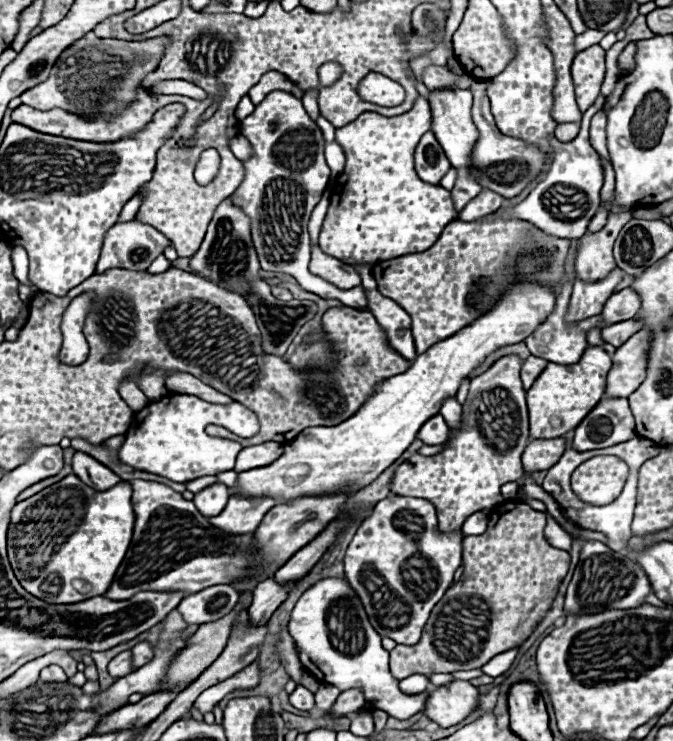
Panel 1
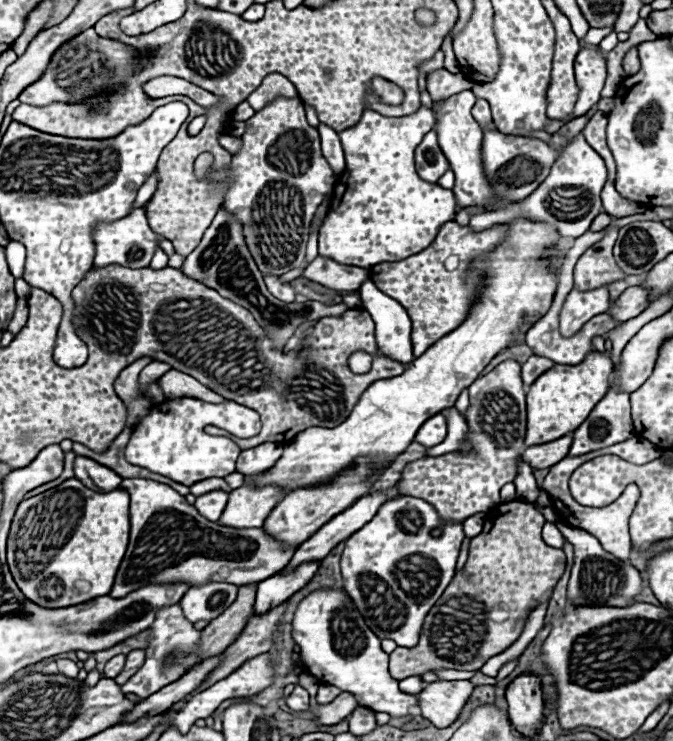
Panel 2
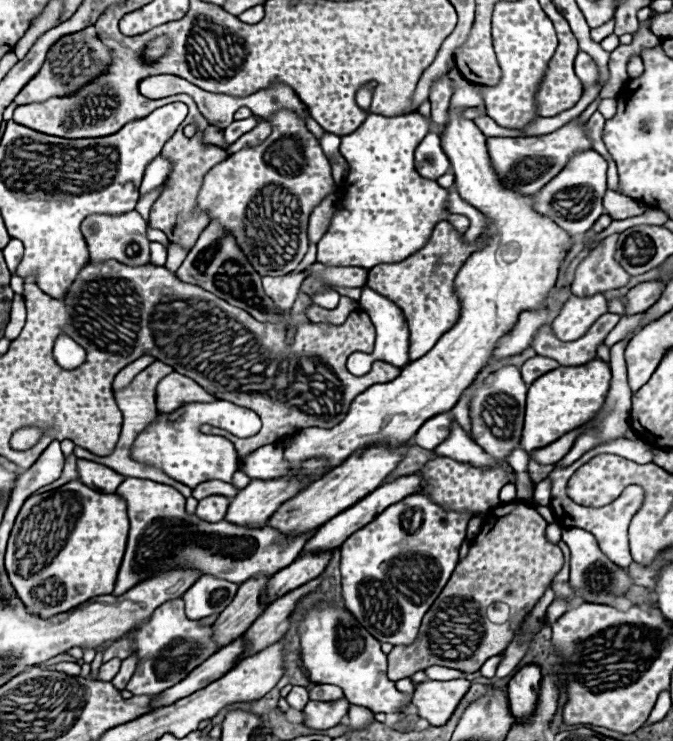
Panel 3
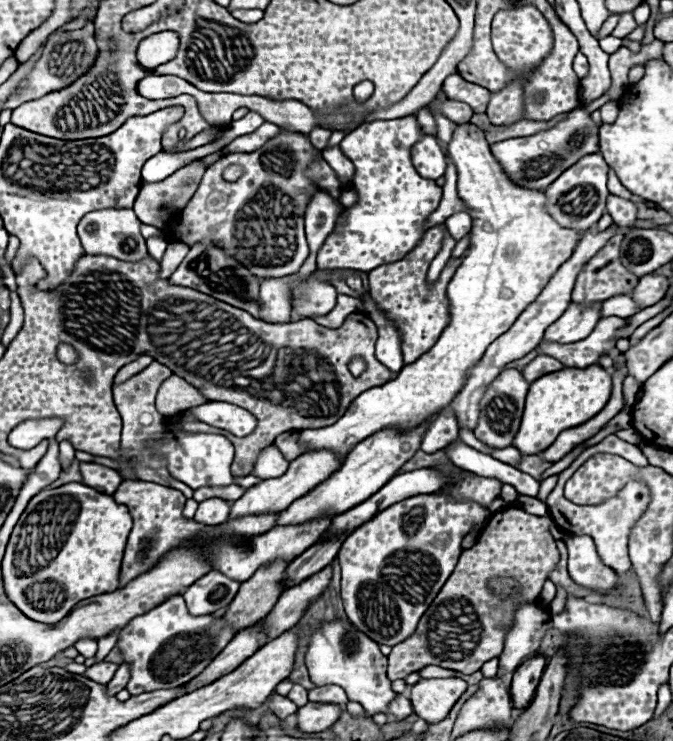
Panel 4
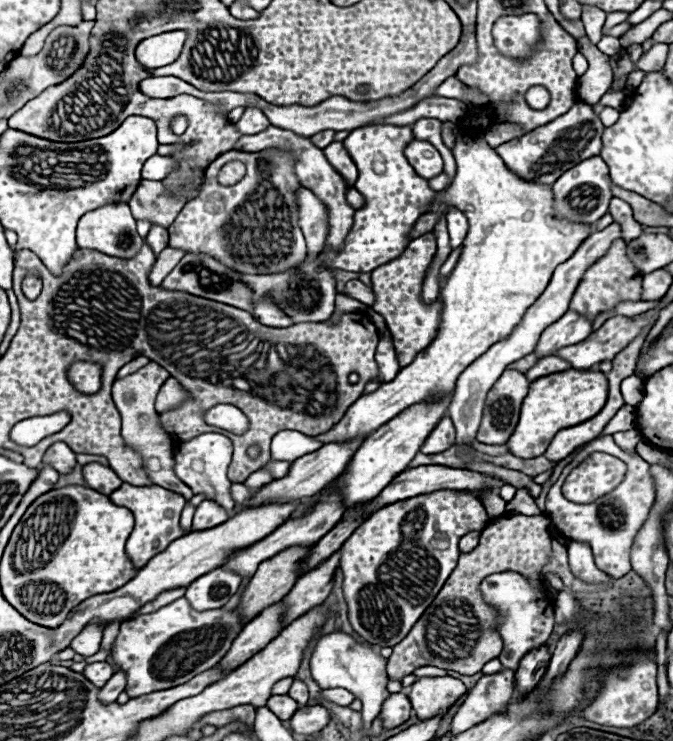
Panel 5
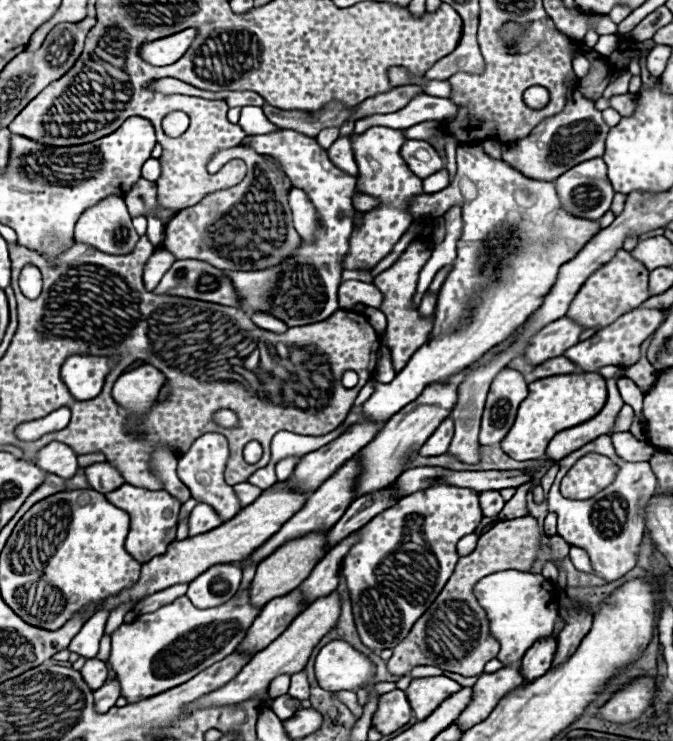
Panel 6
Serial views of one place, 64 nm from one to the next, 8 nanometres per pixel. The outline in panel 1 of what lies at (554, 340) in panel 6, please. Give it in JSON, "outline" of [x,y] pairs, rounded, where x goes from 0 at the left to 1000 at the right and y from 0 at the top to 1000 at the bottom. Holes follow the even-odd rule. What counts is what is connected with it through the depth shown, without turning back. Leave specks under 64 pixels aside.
{"outline":[[[915,359],[900,375],[886,378],[886,381],[868,381],[856,378],[850,402],[847,402],[847,418],[844,418],[844,435],[868,432],[877,426],[889,426],[895,421],[897,408],[906,402],[912,389],[921,383],[927,367]]]}

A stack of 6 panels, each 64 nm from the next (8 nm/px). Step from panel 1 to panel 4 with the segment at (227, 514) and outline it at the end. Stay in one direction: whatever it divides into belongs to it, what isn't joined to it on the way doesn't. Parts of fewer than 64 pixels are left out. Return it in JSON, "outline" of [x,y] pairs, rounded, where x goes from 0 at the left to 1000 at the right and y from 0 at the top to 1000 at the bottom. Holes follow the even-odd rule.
{"outline":[[[478,607],[478,610],[449,613],[449,615],[443,615],[440,621],[431,623],[431,632],[422,642],[401,645],[401,648],[386,648],[383,653],[377,653],[377,659],[368,659],[354,675],[348,675],[345,686],[342,686],[342,702],[360,699],[360,696],[383,696],[389,691],[416,691],[422,686],[428,686],[428,680],[434,680],[440,672],[461,664],[470,653],[481,650],[505,629],[508,629],[508,618],[502,618],[496,610],[481,610]]]}

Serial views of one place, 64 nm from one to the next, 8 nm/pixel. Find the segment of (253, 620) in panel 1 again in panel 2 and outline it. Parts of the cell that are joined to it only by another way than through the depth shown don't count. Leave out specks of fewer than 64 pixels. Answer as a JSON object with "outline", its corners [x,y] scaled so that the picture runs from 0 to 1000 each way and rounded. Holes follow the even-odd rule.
{"outline":[[[458,758],[443,764],[437,772],[428,775],[407,775],[401,783],[389,783],[380,796],[380,815],[377,829],[392,829],[413,815],[422,815],[440,796],[446,796],[455,785],[464,783],[475,758]]]}

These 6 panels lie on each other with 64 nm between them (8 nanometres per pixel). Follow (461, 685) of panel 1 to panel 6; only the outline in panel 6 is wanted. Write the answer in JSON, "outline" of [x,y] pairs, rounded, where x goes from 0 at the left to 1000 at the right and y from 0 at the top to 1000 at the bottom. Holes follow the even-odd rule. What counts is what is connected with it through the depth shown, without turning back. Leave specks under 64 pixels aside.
{"outline":[[[666,912],[615,915],[603,931],[603,939],[618,969],[630,972],[639,961],[645,961],[645,955],[651,955],[651,950],[657,950],[657,945],[681,934],[681,928],[686,926]]]}

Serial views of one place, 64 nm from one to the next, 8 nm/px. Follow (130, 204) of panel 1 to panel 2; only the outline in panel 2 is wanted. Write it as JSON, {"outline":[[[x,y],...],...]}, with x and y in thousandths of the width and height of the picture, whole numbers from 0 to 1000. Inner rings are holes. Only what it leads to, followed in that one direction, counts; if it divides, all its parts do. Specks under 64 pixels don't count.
{"outline":[[[232,232],[214,246],[214,251],[205,256],[205,265],[202,265],[202,270],[199,270],[199,275],[196,275],[196,283],[202,283],[202,281],[211,281],[223,267],[226,267],[226,262],[229,262],[229,254],[232,254]]]}

